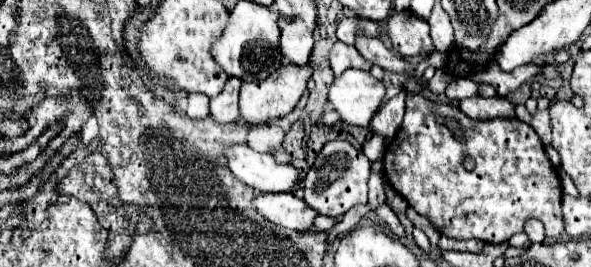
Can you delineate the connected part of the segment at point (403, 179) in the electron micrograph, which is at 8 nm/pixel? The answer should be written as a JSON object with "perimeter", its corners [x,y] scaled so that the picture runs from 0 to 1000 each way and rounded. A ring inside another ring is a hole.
{"perimeter":[[[687,345],[687,427],[684,457],[646,599],[646,652],[653,682],[714,809],[721,809],[748,884],[772,899],[826,899],[826,914],[849,914],[863,884],[887,869],[887,839],[910,816],[920,839],[924,891],[941,899],[954,876],[951,816],[951,697],[948,667],[931,607],[914,509],[900,472],[876,442],[832,442],[802,449],[792,442],[775,397],[739,390],[719,367],[711,345]],[[763,438],[792,479],[785,524],[772,524],[768,502],[745,464],[745,442]],[[785,599],[802,599],[802,637],[785,629]]]}

